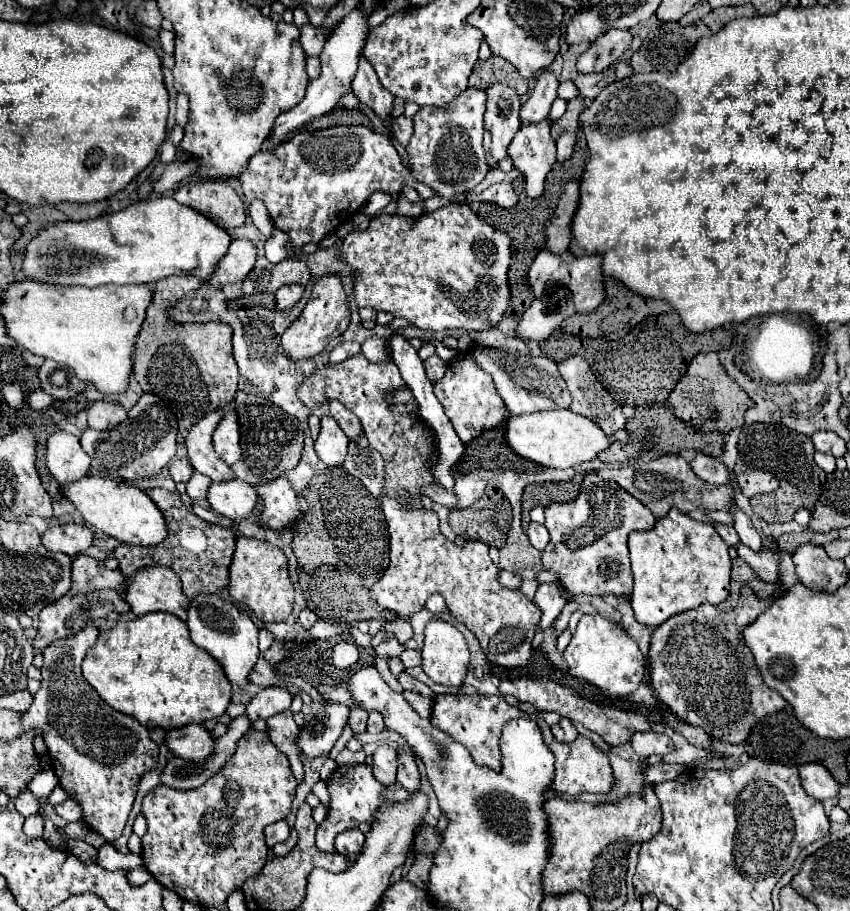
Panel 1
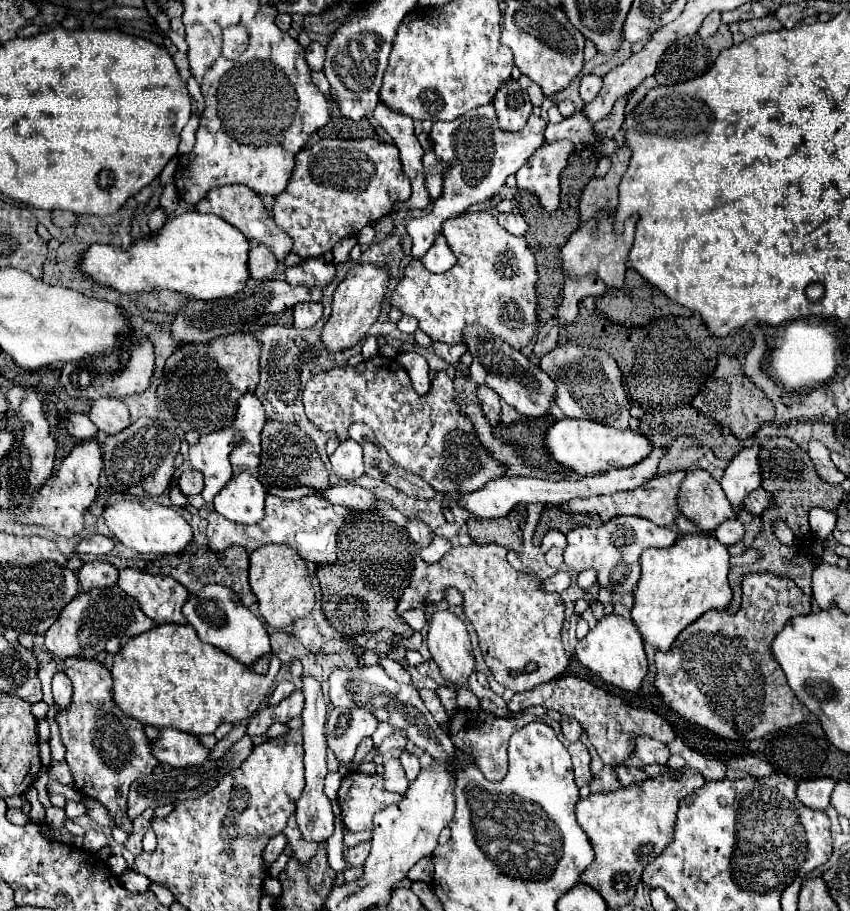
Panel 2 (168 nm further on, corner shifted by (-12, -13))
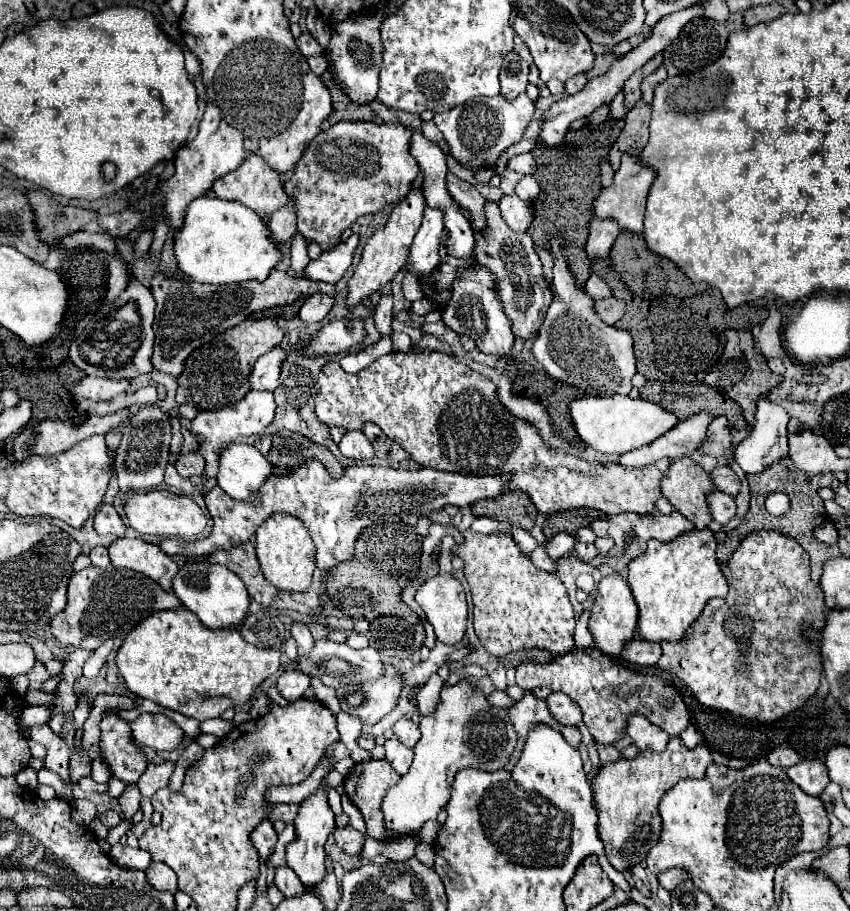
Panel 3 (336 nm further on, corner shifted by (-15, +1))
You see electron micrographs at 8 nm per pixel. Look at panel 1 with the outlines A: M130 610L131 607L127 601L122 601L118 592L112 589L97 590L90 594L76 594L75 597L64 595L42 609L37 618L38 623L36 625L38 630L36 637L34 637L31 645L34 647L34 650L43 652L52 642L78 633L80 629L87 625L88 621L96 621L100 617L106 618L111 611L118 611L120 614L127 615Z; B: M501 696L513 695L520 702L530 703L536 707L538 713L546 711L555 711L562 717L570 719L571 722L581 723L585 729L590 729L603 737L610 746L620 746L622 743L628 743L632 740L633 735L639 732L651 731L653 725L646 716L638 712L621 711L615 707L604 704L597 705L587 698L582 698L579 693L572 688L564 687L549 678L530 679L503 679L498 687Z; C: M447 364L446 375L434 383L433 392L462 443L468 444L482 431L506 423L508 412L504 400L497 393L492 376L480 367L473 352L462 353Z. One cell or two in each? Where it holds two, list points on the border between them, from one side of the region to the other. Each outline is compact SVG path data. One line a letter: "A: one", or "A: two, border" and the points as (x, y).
A: one
B: one
C: one

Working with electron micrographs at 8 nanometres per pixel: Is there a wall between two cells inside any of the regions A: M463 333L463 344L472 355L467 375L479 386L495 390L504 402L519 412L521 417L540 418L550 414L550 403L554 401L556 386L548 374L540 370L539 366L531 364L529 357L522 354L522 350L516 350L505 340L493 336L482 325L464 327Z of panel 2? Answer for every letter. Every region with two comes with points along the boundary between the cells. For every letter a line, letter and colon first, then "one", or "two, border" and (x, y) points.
A: one

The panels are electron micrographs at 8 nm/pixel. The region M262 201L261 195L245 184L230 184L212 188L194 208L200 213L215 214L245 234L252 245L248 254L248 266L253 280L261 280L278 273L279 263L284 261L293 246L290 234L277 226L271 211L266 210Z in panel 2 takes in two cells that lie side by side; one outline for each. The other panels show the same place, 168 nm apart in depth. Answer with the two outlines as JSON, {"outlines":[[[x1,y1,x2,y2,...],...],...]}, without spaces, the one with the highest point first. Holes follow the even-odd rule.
{"outlines":[[[230,184,212,188,208,195,200,200,195,210,200,213,211,213,226,220,232,226,238,228,248,238,251,245,264,245,272,250,278,261,284,261,286,255,291,252,293,241,288,232,277,226,271,211,266,210,261,195,245,184]],[[253,245,248,254,248,266,251,279,261,280,278,273,279,263,276,255,268,246]]]}

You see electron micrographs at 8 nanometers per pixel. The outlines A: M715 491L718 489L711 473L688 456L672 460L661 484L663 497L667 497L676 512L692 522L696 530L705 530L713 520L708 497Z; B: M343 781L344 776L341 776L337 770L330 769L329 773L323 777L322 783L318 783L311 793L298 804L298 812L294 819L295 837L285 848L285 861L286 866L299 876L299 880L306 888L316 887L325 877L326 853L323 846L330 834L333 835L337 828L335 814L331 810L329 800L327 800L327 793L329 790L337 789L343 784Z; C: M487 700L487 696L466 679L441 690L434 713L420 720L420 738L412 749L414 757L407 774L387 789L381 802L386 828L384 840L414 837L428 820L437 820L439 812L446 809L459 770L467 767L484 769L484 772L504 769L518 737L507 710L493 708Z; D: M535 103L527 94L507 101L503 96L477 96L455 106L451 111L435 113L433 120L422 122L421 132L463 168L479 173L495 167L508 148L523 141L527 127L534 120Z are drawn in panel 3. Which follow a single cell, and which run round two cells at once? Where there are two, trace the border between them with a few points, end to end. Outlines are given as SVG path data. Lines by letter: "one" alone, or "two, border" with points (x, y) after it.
A: one
B: one
C: one
D: two, border (433, 120), (446, 142), (448, 152)

